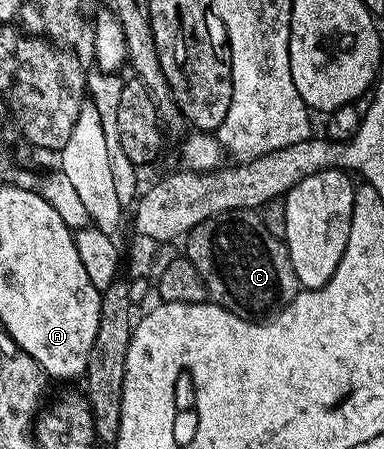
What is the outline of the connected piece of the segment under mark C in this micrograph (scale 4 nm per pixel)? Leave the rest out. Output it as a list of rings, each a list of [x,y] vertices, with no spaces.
[[[253,210],[207,218],[184,237],[183,256],[199,270],[212,303],[220,304],[234,316],[264,322],[284,312],[297,296],[299,285],[284,239],[258,224],[258,213]]]

